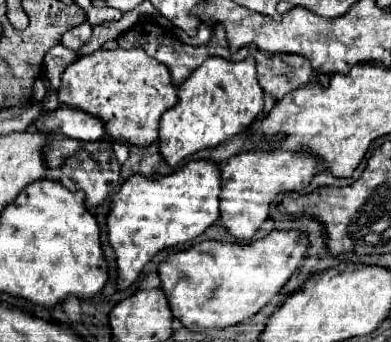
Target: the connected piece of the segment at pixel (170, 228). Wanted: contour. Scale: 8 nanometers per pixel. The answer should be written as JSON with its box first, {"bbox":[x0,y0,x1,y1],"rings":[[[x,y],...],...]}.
{"bbox":[107,160,221,290],"rings":[[[209,160],[189,162],[179,172],[173,172],[163,178],[145,178],[141,174],[133,174],[111,198],[111,208],[107,214],[107,236],[109,244],[113,246],[117,262],[117,290],[129,288],[137,280],[143,266],[159,250],[185,244],[203,234],[211,224],[215,224],[219,220],[219,194],[221,194],[219,168]]]}

